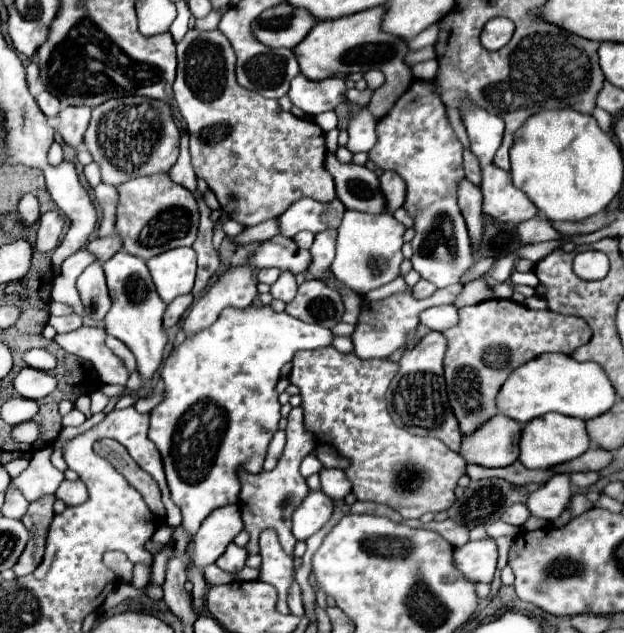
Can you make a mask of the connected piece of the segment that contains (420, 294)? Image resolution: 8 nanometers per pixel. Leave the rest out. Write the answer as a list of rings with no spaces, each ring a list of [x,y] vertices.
[[[421,279],[415,287],[413,287],[413,295],[417,297],[417,299],[423,299],[423,297],[429,297],[429,295],[433,295],[435,293],[435,285],[433,283],[429,283],[429,281],[425,281],[425,279]]]

